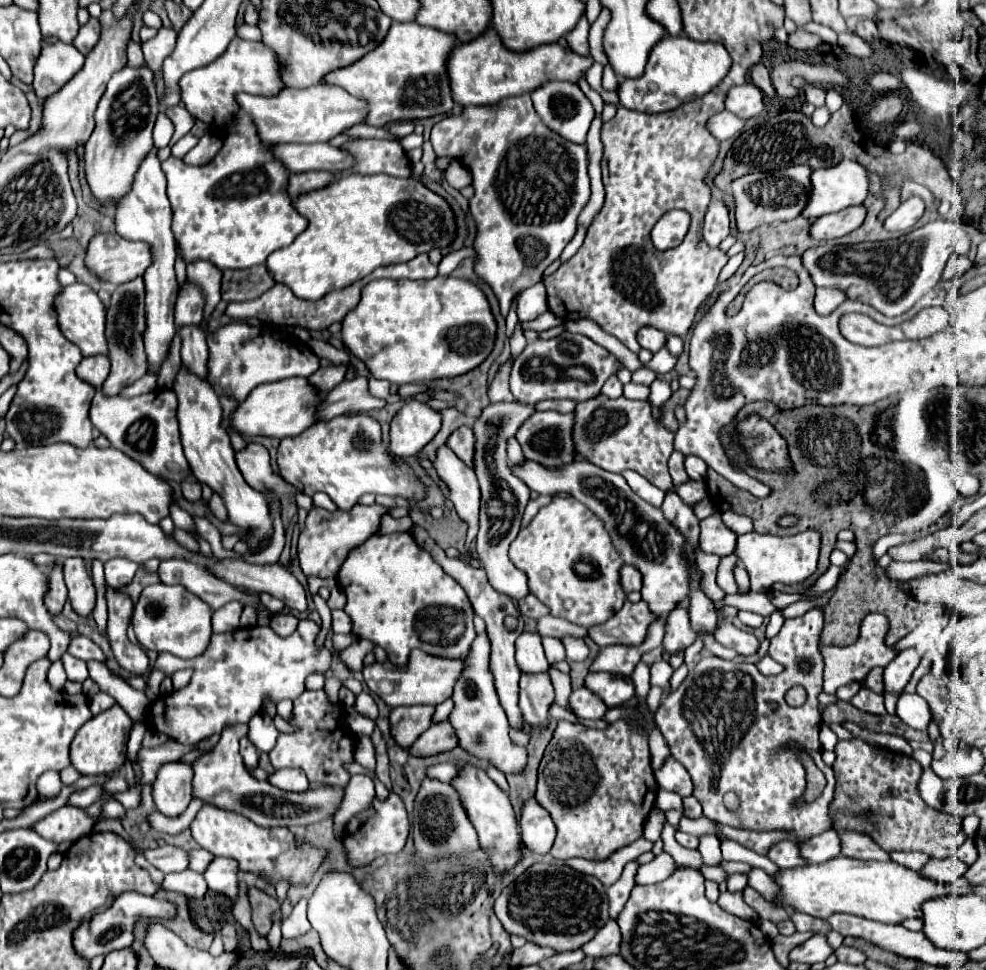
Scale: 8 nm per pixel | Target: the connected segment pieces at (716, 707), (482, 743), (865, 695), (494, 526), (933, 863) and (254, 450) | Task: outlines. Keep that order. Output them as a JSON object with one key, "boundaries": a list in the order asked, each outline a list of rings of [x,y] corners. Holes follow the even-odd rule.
{"boundaries":[[[[810,609],[802,617],[784,621],[768,649],[768,655],[784,665],[780,675],[764,677],[756,671],[756,665],[704,655],[690,669],[680,687],[660,703],[656,725],[668,741],[672,757],[690,773],[694,781],[694,797],[700,801],[704,817],[738,829],[788,829],[798,841],[832,827],[828,805],[834,797],[834,773],[832,767],[822,761],[818,741],[820,713],[816,697],[822,691],[824,669],[820,655],[822,617],[822,609]],[[802,663],[806,663],[808,669],[802,669]],[[794,685],[802,685],[808,693],[802,707],[790,707],[784,701],[786,691]],[[788,741],[804,745],[814,763],[826,775],[826,787],[812,803],[798,803],[806,791],[806,773],[798,755],[788,747]],[[726,791],[734,791],[740,797],[738,811],[728,811],[724,807],[722,797]]],[[[484,631],[474,639],[468,655],[464,657],[464,675],[458,677],[456,681],[456,689],[452,693],[454,709],[448,721],[456,729],[458,747],[462,747],[468,755],[488,761],[504,775],[522,773],[528,765],[528,751],[510,739],[508,719],[498,701],[494,677],[492,671],[488,669],[488,657],[490,657],[490,645],[488,645],[488,635]]],[[[862,687],[850,701],[854,707],[866,711],[866,713],[874,713],[874,715],[884,715],[886,713],[886,707],[884,707],[884,697]]],[[[518,401],[514,403],[492,403],[488,405],[480,419],[474,425],[476,435],[476,457],[474,467],[482,489],[482,505],[480,505],[480,529],[476,535],[476,553],[478,559],[488,575],[490,585],[516,601],[528,595],[526,575],[514,567],[514,563],[508,559],[508,547],[516,539],[524,515],[524,507],[530,499],[530,489],[510,473],[508,461],[506,461],[506,439],[512,437],[518,427],[534,413],[532,405],[522,405]]],[[[956,857],[930,859],[930,861],[922,867],[920,875],[922,875],[922,877],[928,877],[928,879],[932,879],[932,881],[936,881],[936,883],[950,883],[954,877],[962,877],[962,875],[966,873],[966,869],[968,869],[968,867],[966,867],[960,859],[956,859]]],[[[250,443],[244,451],[238,451],[236,453],[236,463],[238,463],[246,483],[250,487],[254,487],[256,491],[272,489],[278,497],[282,497],[286,493],[296,493],[294,487],[290,487],[278,475],[272,473],[270,455],[262,445]]]]}

